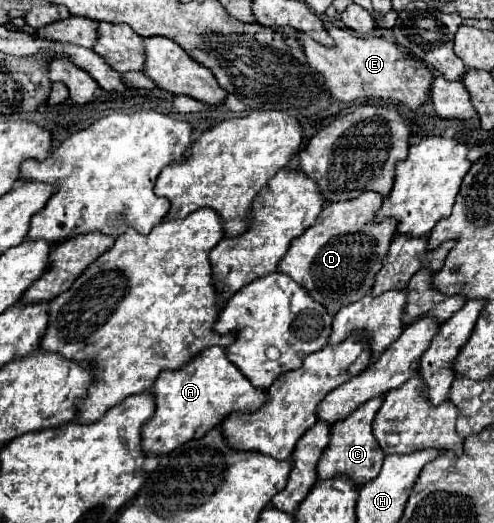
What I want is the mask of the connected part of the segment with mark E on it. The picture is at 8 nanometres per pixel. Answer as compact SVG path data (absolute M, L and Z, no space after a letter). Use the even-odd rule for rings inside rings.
M326 23L324 27L334 39L332 47L320 45L310 35L300 31L296 31L296 37L304 47L310 67L324 75L324 85L334 99L348 103L364 97L384 97L396 99L398 103L404 103L410 109L420 107L428 99L428 89L432 85L434 75L426 63L404 55L394 43L382 37L360 37L346 27L336 27L332 23Z

